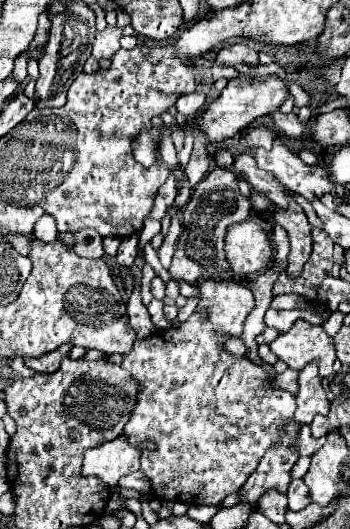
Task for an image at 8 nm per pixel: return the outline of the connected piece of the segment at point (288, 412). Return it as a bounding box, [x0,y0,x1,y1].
[121,281,297,507]

